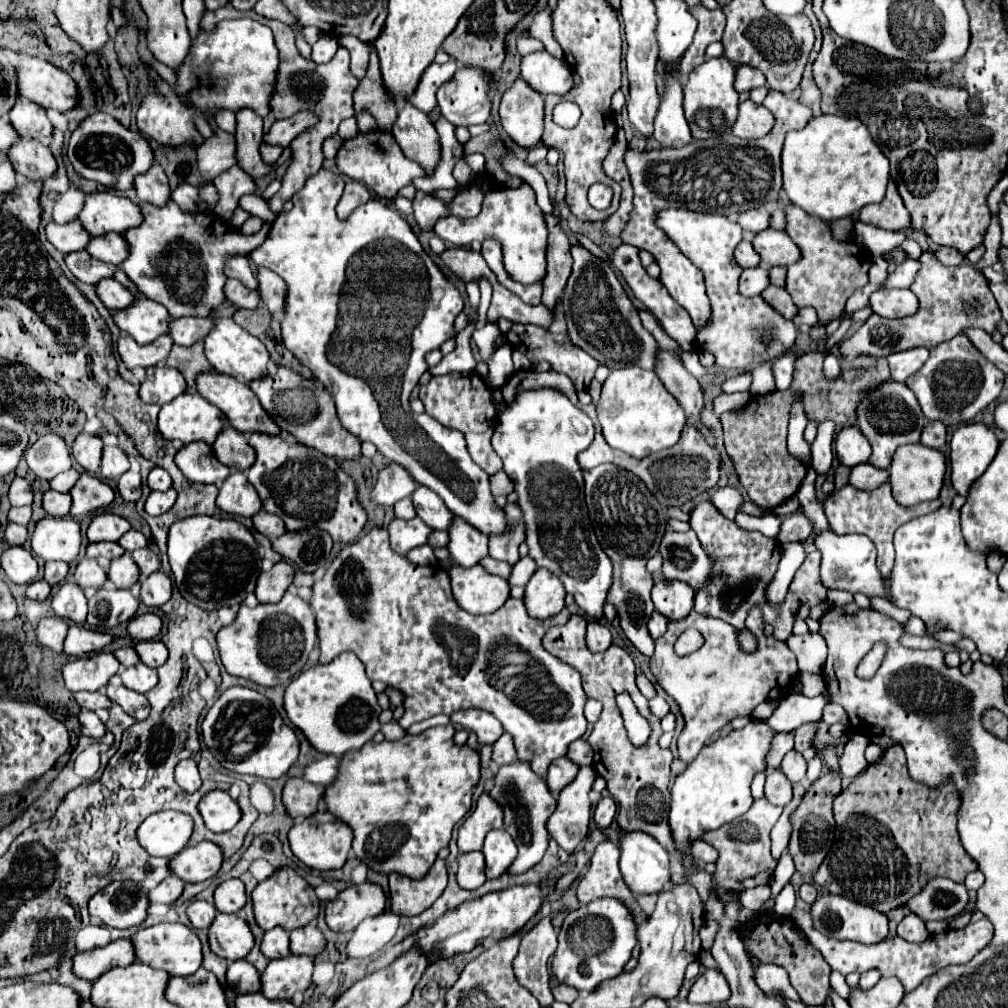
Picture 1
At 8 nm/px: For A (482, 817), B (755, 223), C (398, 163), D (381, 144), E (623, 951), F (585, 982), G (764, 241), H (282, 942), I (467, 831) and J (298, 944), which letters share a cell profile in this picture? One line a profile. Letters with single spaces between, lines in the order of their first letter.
A I
B
C D
E F
G
H
J

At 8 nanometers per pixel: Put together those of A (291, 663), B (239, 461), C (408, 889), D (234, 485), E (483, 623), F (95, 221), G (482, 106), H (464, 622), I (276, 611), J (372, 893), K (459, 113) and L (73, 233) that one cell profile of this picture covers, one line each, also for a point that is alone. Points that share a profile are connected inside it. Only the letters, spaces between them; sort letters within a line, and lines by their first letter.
A I
B
C
D
E H
F
G K
J
L

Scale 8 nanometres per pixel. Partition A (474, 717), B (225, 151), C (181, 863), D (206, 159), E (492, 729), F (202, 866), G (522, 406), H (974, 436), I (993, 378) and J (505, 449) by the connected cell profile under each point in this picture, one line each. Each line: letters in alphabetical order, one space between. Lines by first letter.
A E
B D
C F
G J
H
I

